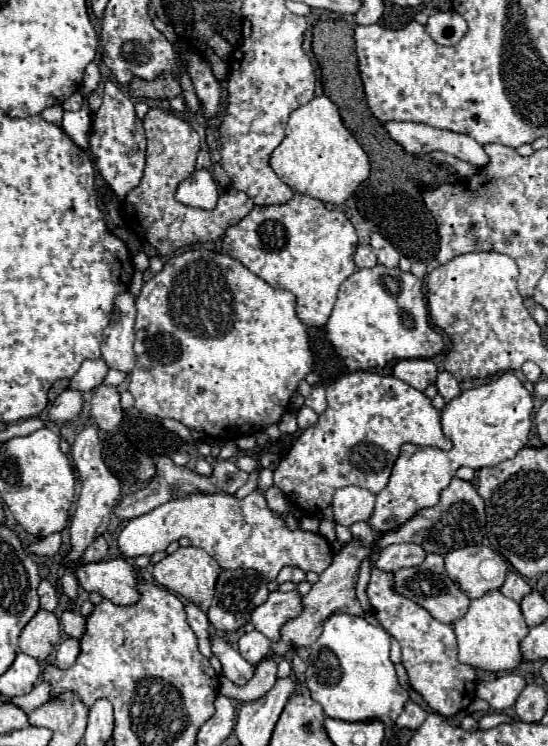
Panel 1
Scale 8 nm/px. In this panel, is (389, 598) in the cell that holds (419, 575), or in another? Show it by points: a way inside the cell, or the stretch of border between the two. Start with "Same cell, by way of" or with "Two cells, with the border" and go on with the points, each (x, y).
Two cells, with the border (394, 572), (393, 587), (402, 596), (413, 600), (422, 608), (425, 608), (430, 613), (430, 616), (438, 620), (438, 622), (453, 625)

